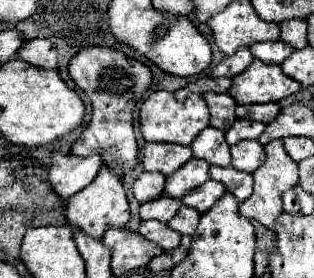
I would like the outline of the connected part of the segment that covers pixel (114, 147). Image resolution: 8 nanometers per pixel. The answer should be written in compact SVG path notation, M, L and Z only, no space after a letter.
M90 47L88 51L80 51L70 59L68 65L70 77L74 83L90 97L92 101L92 119L88 127L82 131L80 139L74 143L72 153L80 157L100 155L104 163L114 169L116 175L128 173L136 165L136 135L134 135L134 107L144 97L150 87L152 73L146 65L138 65L126 59L122 53L110 47Z

